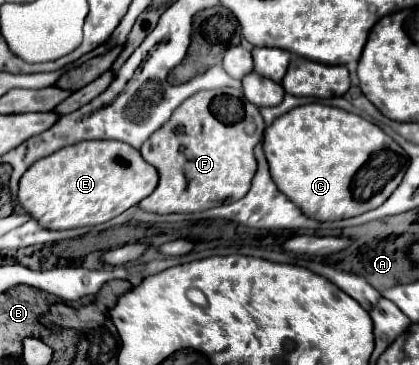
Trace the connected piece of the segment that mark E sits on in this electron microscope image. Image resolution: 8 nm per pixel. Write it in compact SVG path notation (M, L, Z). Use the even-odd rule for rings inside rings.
M81 141L71 147L63 147L45 159L35 161L21 177L17 201L27 215L31 215L43 229L61 231L77 227L93 227L121 215L129 207L137 205L157 187L157 171L147 165L141 153L121 141Z

